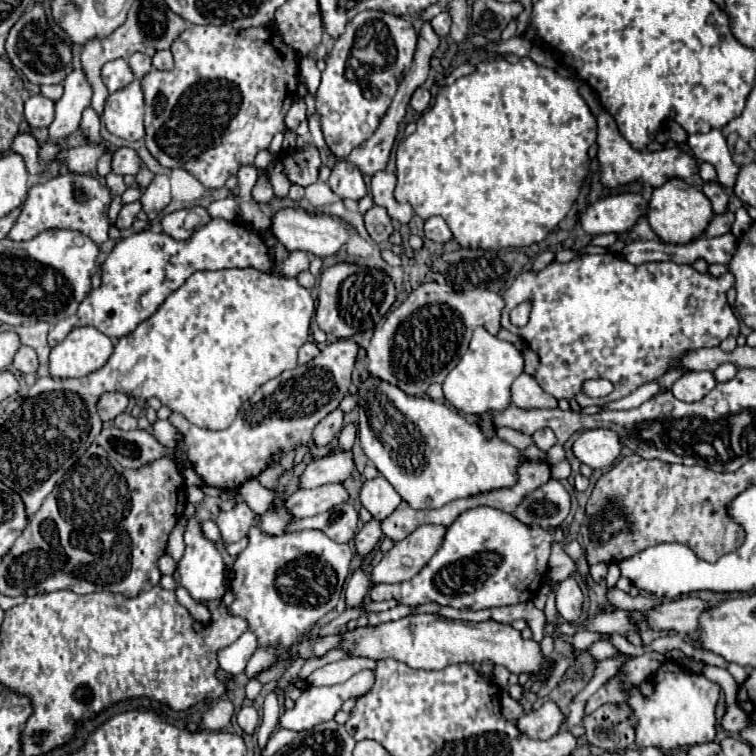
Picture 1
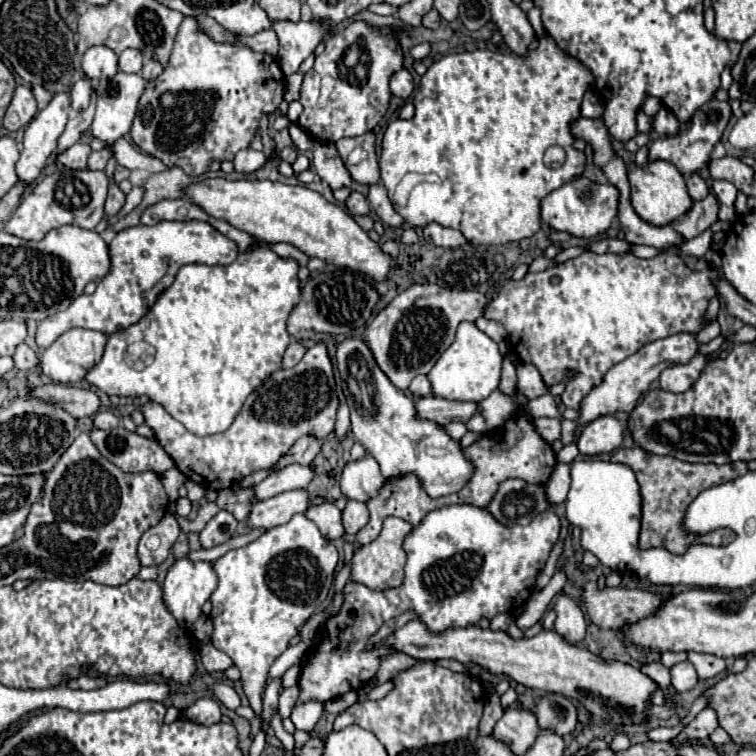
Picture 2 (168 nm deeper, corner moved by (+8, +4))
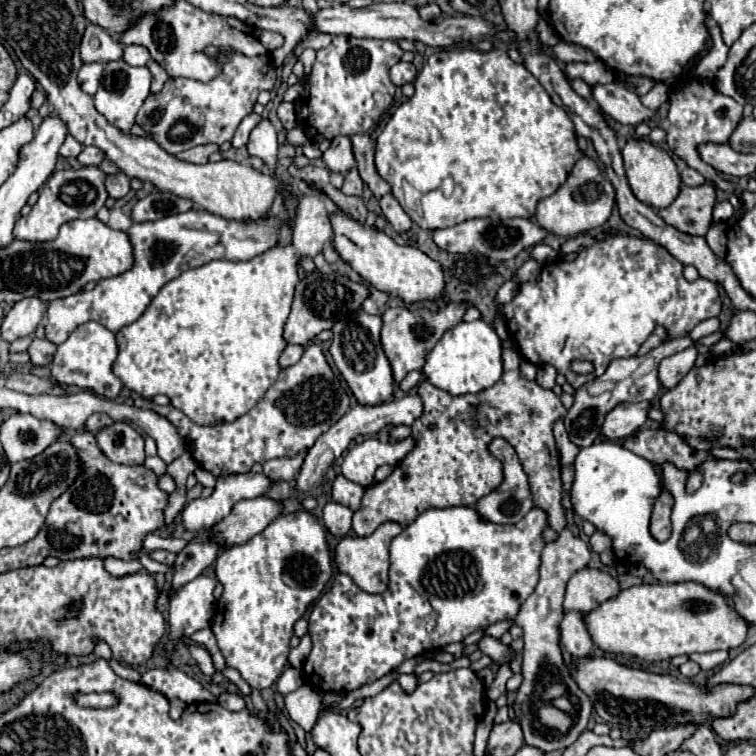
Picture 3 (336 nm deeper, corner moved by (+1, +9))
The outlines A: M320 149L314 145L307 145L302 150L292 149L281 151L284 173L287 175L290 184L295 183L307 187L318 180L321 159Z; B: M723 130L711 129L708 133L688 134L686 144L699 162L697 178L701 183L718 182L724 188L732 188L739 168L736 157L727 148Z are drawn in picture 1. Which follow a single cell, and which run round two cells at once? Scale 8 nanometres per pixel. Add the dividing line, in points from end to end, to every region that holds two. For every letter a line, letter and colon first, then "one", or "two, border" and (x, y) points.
A: one
B: two, border (699, 163), (705, 161), (714, 168), (716, 181)

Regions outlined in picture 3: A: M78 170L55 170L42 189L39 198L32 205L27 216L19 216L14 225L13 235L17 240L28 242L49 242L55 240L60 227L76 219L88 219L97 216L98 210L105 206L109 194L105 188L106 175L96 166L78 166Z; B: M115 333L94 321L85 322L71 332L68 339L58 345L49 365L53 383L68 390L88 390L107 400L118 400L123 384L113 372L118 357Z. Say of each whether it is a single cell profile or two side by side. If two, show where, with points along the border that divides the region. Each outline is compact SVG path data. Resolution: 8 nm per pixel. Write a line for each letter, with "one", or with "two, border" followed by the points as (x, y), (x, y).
A: one
B: one

